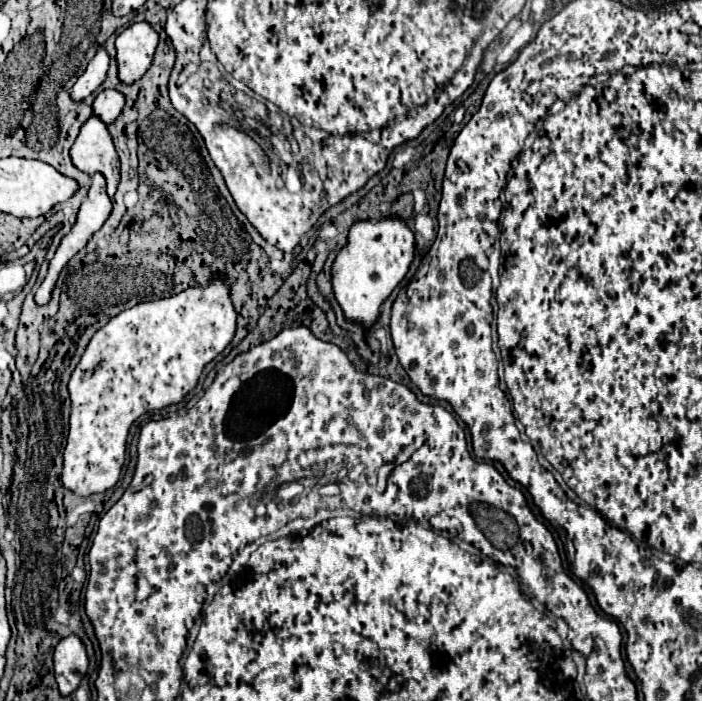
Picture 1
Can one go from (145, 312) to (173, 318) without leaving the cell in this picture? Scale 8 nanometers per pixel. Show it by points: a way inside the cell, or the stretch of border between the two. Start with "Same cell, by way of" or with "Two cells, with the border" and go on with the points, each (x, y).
Same cell, by way of (159, 312)

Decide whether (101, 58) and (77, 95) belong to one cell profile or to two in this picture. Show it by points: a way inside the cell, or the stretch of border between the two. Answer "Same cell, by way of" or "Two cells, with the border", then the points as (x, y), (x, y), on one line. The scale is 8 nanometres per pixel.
Same cell, by way of (88, 76)

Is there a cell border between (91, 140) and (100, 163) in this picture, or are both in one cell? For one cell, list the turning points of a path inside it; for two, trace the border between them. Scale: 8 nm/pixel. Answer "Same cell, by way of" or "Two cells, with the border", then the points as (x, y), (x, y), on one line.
Same cell, by way of (94, 153)

